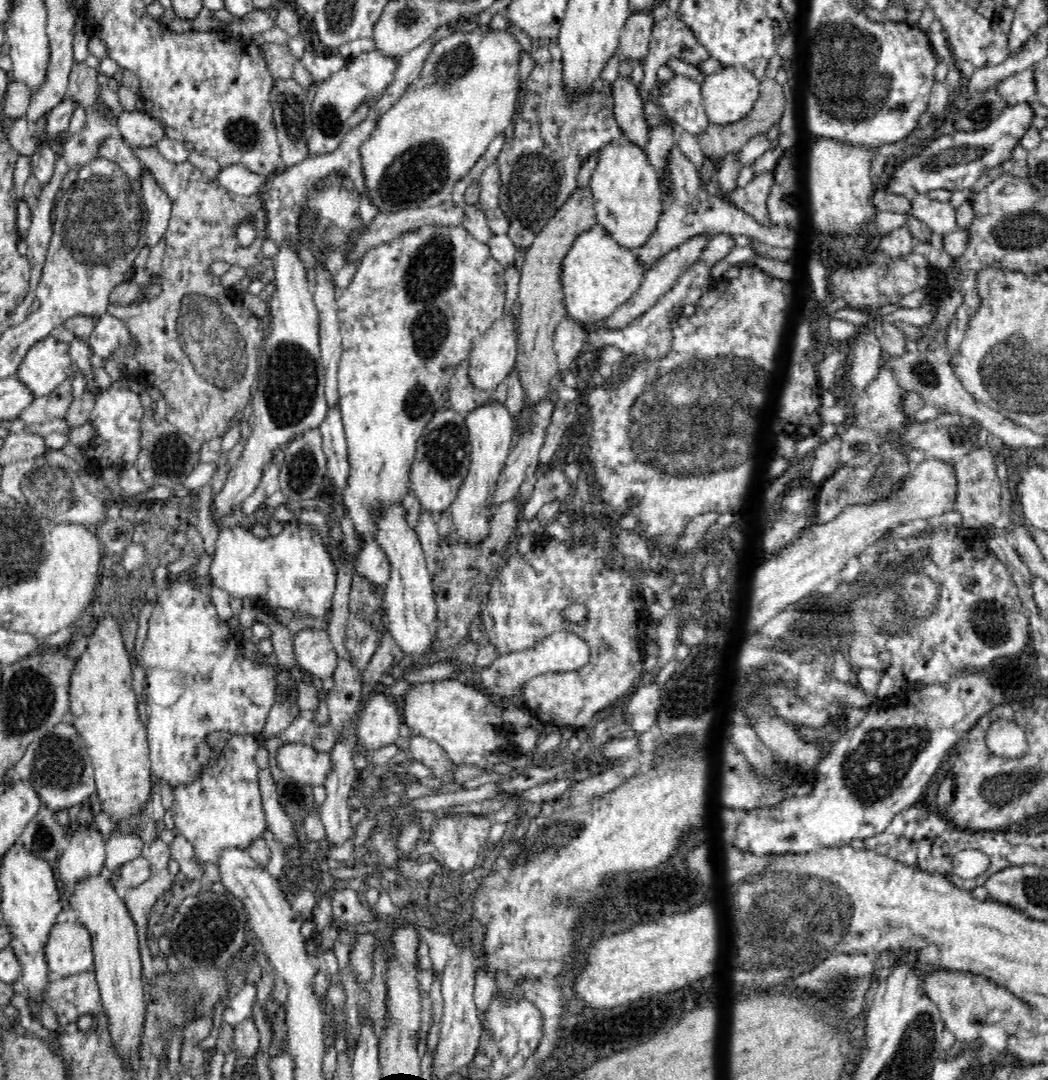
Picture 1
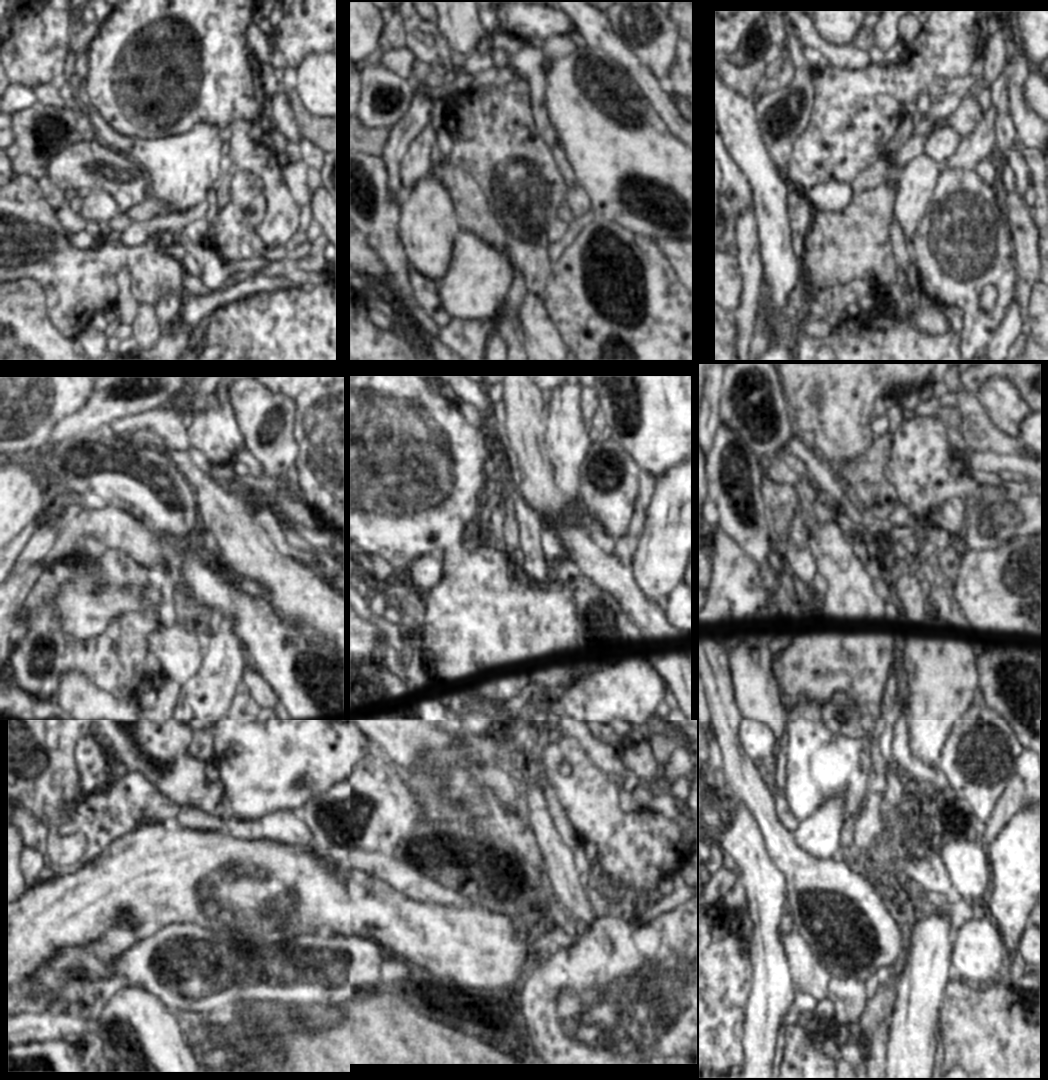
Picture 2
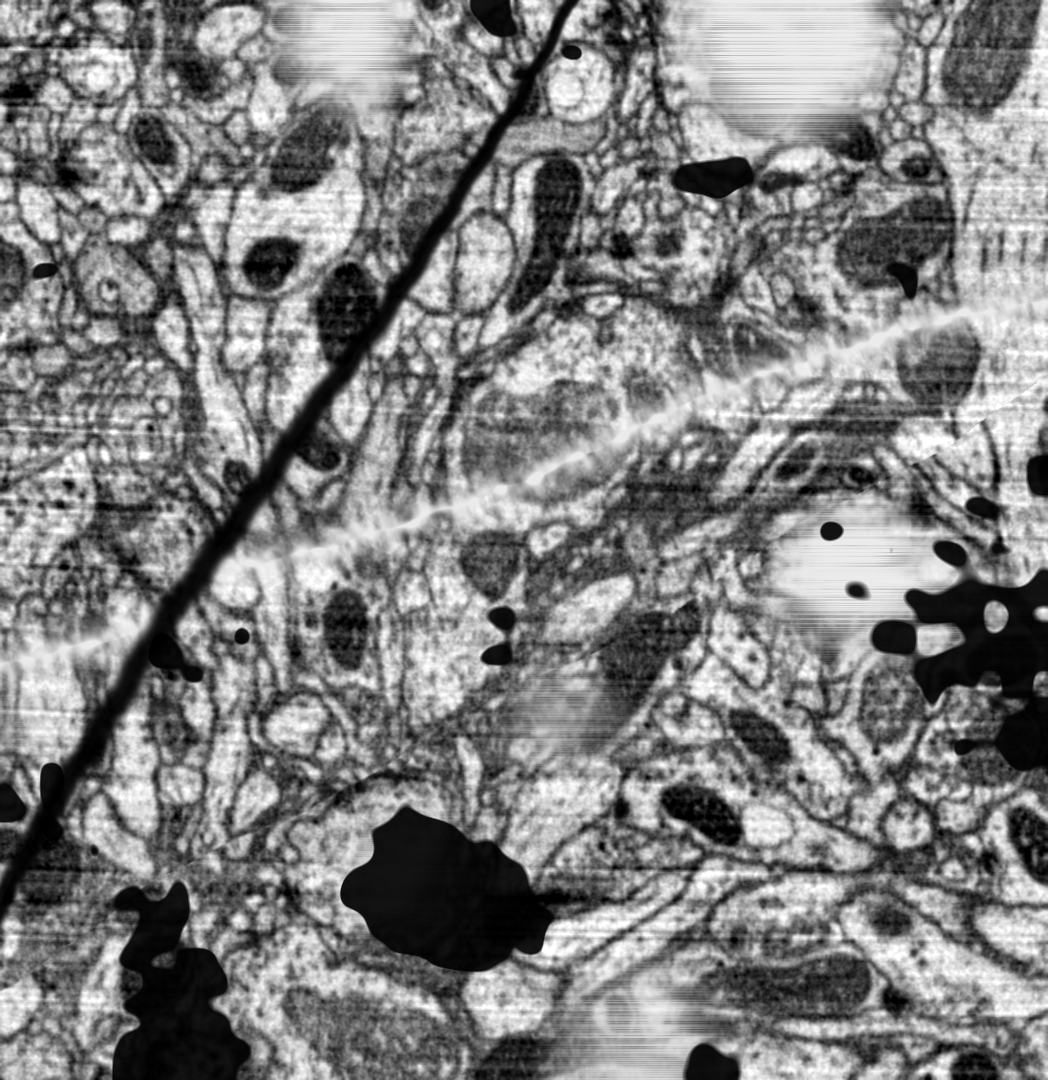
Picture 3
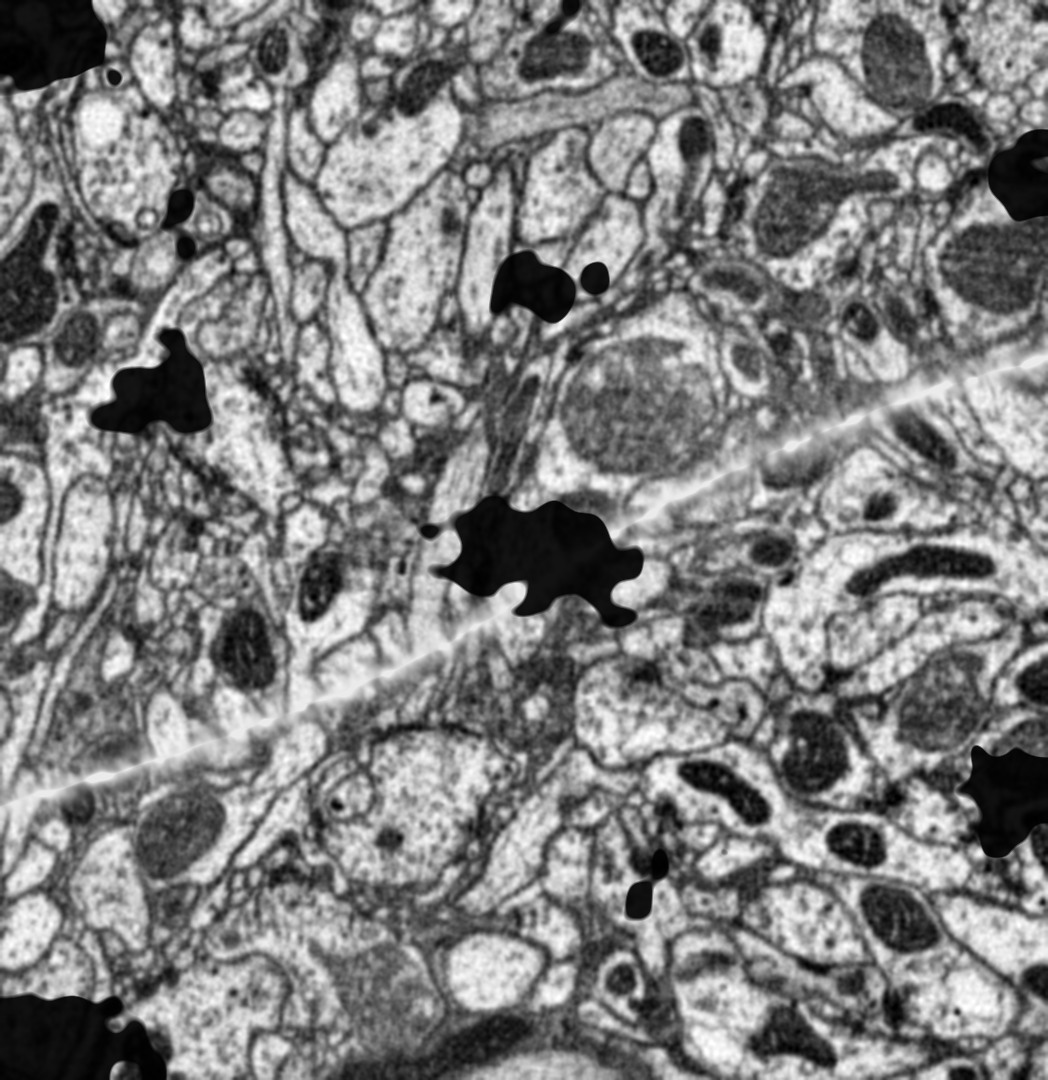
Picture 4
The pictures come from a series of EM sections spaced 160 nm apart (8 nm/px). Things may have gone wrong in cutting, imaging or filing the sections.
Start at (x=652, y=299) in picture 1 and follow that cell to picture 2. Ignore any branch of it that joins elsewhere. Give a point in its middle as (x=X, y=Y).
(x=361, y=257)

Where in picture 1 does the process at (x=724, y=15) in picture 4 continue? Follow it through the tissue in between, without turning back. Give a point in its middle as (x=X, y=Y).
(x=728, y=95)

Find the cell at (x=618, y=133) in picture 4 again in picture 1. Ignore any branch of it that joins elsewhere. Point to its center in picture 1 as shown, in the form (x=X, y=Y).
(x=541, y=300)

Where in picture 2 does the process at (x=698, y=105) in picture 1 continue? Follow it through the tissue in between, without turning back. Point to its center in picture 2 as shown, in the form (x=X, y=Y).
(x=384, y=98)

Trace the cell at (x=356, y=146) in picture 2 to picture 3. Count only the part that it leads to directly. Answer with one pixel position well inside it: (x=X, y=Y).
(x=509, y=144)

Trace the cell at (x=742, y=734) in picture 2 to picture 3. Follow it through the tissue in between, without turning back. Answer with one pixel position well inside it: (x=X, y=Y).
(x=180, y=785)

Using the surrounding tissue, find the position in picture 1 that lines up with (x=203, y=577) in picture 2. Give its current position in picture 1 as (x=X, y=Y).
(x=817, y=545)

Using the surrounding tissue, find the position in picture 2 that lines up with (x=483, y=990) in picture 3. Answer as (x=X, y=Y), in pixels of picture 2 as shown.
(x=528, y=952)

